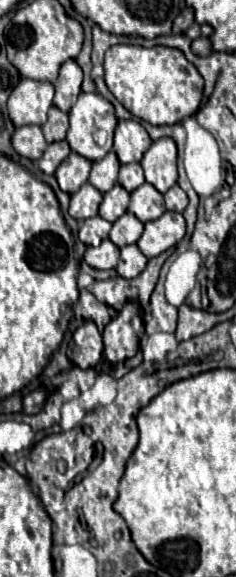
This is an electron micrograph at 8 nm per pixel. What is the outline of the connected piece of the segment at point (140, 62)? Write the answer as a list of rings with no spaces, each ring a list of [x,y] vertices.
[[[118,44],[114,48],[108,48],[104,70],[106,86],[116,96],[116,100],[136,118],[146,120],[152,126],[182,122],[184,118],[194,116],[202,102],[204,80],[196,66],[188,62],[178,48],[144,48]]]

